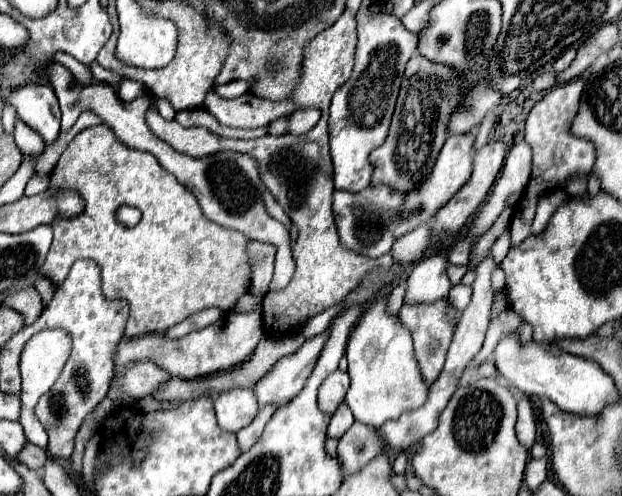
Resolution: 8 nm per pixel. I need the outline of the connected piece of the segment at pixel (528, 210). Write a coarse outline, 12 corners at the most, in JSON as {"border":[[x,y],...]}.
{"border":[[584,80],[554,86],[526,120],[532,176],[510,222],[530,236],[536,202],[588,176],[594,144],[570,134]]}

